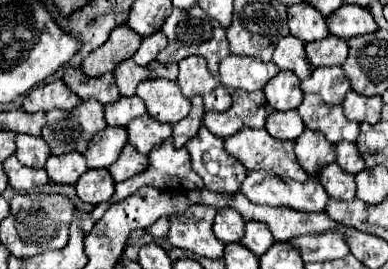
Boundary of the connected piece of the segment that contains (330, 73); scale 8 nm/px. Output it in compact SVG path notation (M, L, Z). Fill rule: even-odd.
M316 67L308 79L302 81L304 93L316 93L326 103L342 103L350 91L350 81L340 67Z

